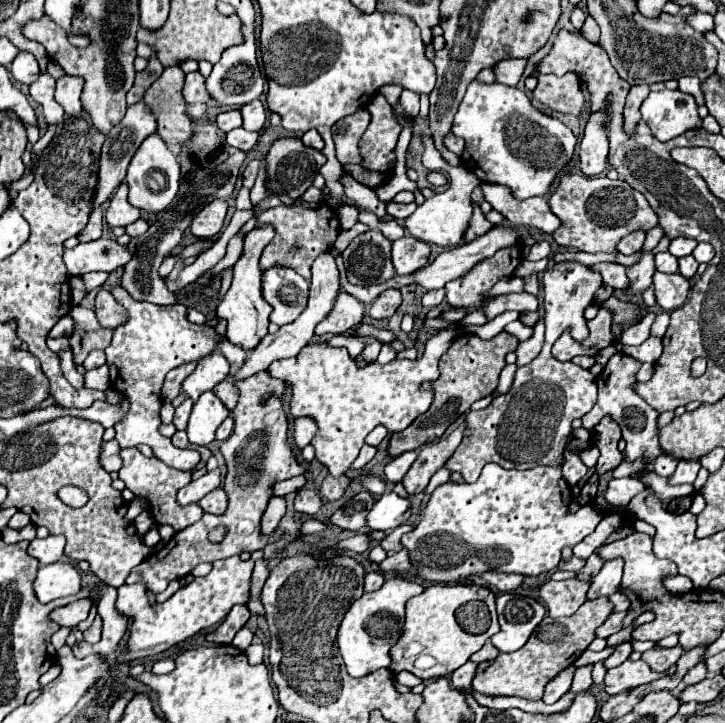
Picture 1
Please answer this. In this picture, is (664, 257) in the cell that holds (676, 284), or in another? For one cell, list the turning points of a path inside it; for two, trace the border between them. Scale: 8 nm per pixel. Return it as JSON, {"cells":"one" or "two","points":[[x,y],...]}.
{"cells":"two","points":[[656,271],[664,272],[667,274],[672,274],[678,271]]}

